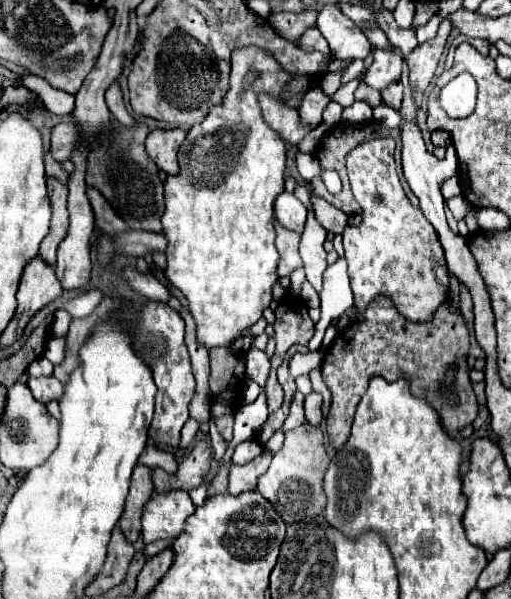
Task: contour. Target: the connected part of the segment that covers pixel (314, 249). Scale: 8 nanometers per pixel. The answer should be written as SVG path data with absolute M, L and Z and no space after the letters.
M298 184L294 194L308 208L308 222L306 222L306 228L304 228L302 240L300 240L300 256L304 260L304 270L306 270L308 282L320 292L322 290L322 274L326 270L326 252L322 248L322 244L326 240L326 230L314 220L314 210L312 210L312 204L310 204L308 190Z

